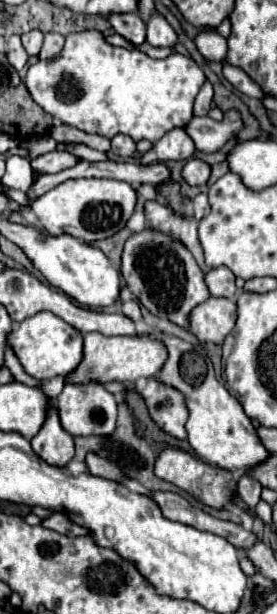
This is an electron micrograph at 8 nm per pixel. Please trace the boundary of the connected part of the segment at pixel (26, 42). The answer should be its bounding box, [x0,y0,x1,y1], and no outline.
[22,29,44,55]

